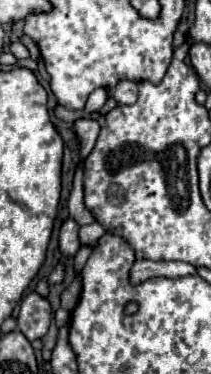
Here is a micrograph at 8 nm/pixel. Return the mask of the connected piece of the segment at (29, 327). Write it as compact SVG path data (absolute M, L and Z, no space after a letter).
M36 291L28 293L22 303L20 303L20 313L18 313L18 329L24 333L28 341L40 339L48 333L52 321L52 309L50 301Z

